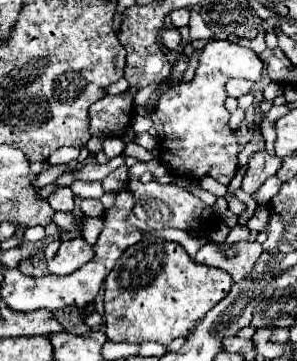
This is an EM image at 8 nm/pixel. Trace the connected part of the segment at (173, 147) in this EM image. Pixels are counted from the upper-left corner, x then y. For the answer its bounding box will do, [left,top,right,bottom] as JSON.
[156,41,262,185]

